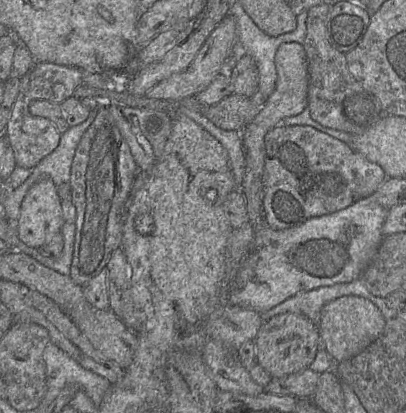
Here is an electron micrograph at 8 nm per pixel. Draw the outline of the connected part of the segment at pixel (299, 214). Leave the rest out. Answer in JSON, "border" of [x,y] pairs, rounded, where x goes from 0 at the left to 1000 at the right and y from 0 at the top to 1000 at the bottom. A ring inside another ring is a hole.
{"border":[[[690,300],[653,327],[650,349],[645,523],[675,557],[837,511],[919,472],[953,431],[931,397],[764,305]]]}

